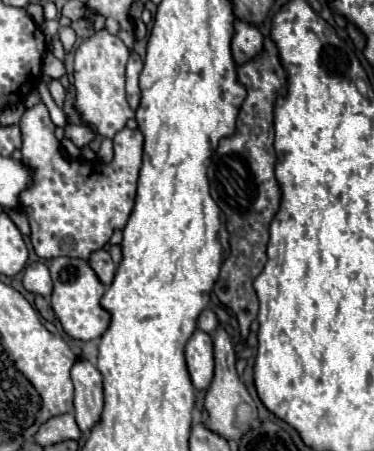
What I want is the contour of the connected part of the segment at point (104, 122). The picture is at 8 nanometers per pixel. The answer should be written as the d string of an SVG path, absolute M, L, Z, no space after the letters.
M107 29L97 31L93 37L85 39L75 53L75 89L77 89L77 109L83 115L83 121L107 139L111 139L117 131L125 127L129 119L133 119L133 109L125 99L125 65L131 51L125 43L109 35Z

